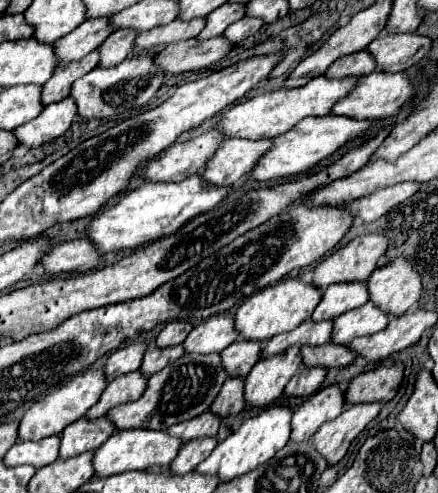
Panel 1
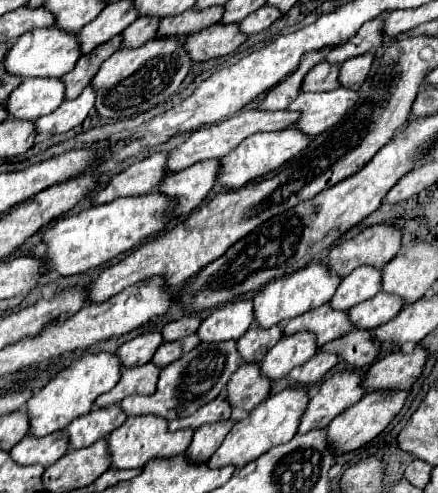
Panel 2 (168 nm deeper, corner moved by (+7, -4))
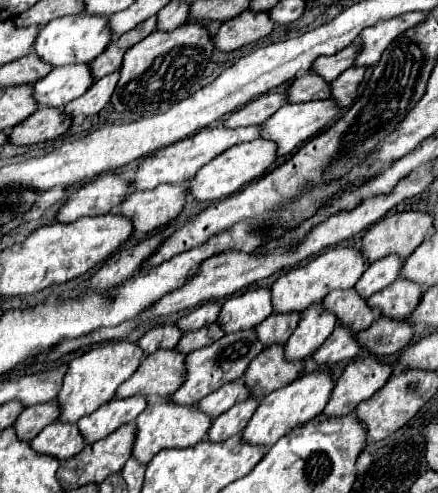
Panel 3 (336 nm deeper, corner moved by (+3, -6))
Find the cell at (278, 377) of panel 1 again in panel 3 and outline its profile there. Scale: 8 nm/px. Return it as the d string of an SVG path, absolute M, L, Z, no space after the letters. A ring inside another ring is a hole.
M313 303L309 311L301 313L295 333L285 343L285 357L307 359L325 343L325 339L333 333L335 325L337 321L333 319L333 315L329 315L329 311L321 307L321 303Z

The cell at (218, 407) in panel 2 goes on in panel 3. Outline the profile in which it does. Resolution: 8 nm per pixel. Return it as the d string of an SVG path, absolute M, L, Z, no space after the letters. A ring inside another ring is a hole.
M235 379L231 383L221 385L217 391L209 393L201 403L199 409L207 415L219 417L221 413L225 413L227 409L231 409L233 405L245 401L249 397L249 387L243 383L243 379Z

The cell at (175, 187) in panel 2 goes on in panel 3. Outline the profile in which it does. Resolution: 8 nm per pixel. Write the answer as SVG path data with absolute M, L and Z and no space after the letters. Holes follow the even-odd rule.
M159 185L151 191L135 191L127 195L119 203L117 213L131 219L133 233L151 233L175 221L183 211L185 199L187 191L183 185Z

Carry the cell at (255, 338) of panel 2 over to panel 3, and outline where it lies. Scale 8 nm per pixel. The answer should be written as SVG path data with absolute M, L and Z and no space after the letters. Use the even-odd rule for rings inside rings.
M293 311L293 315L269 315L263 323L259 323L255 329L259 333L259 341L263 341L265 345L273 345L273 343L285 343L295 327L299 323L299 313Z

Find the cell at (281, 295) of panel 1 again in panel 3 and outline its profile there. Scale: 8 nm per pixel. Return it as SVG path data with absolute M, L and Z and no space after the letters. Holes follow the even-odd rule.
M335 247L327 249L325 253L311 259L307 265L297 267L281 275L273 287L273 307L275 313L289 313L289 311L305 311L311 303L321 301L333 289L351 289L359 281L359 277L369 267L369 261L357 247Z

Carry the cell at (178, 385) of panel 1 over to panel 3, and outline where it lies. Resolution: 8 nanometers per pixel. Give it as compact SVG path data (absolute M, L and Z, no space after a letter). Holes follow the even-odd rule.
M249 329L249 331L239 331L239 333L227 333L219 341L189 353L187 361L185 361L187 363L187 379L169 399L179 405L197 405L205 395L219 389L223 383L239 379L245 373L251 359L255 355L259 355L263 349L265 349L265 345L257 339L257 331Z

